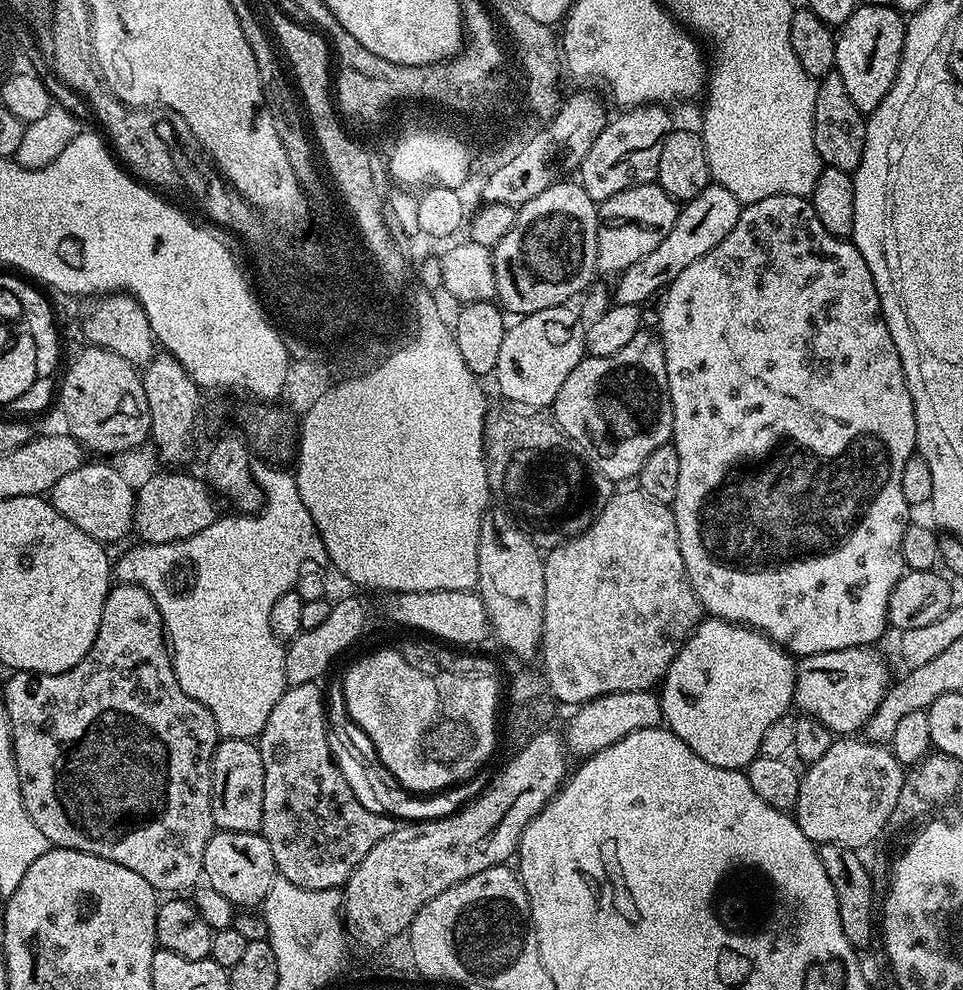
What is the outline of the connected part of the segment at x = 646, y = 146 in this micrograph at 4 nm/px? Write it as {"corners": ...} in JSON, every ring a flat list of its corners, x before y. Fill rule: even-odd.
{"corners":[[641,104,638,108,621,111,607,121,598,134,594,146,586,154,578,169,578,183,594,201,605,200,636,184,651,184,656,180,658,158,662,155,660,143,673,131,672,116,667,107]]}

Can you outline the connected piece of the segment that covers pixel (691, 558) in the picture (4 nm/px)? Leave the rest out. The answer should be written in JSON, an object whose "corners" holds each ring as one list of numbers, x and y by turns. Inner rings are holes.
{"corners":[[802,196,762,198,758,202,741,207,740,217,734,230,730,230,730,234,726,234,726,238,722,238,722,242,718,242,718,246,714,246,714,250,702,254,702,258,698,258,698,262,690,262,690,266,686,266,686,270,682,270,682,274,678,274,678,278,674,278,674,282,668,285,662,299,664,299,664,305,660,308,658,335,660,341,664,343,666,378,672,399,671,443,675,444,678,450,678,494,670,507,672,513,676,515,676,529,682,550,682,562,686,562,686,574,694,586,694,594,700,600,701,609,709,617,728,620,731,624,743,624,763,632,765,636,775,640,781,648,796,658,822,654,830,650,846,650,847,648,875,645,890,628,888,623,890,594,906,571,902,558,902,534,906,534,910,523,910,517,908,517,910,505,902,494,902,469,906,467,906,458,910,458,915,453,916,435,914,434,914,402,910,398,910,390,906,386,906,378,902,374,902,362,898,358,898,350,894,350,894,341,890,339,890,330,886,330,886,322,880,313,880,299,878,298,878,290,874,286,874,278,870,278,870,270,866,267,862,254,858,254,851,239,830,234,830,230,826,230,826,226,822,226,822,222,818,222,818,214,814,214,811,199]]}

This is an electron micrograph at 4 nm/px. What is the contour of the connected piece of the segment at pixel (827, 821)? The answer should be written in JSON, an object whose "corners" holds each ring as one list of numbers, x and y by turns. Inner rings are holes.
{"corners":[[836,738,833,739,830,750,818,758,818,762,807,765,806,771,800,777,798,802,794,809,796,825,810,838,812,843,837,844,857,850,871,845,886,826,890,814,894,814,894,806,898,806,898,794,902,794,905,769,894,758,891,747,875,744,867,738]]}

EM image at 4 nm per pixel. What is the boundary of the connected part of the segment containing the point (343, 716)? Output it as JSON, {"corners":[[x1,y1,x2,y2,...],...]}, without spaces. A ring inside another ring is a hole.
{"corners":[[336,678,329,688,326,688,326,720,330,725,330,732,333,737,336,736,342,743,356,751,356,756,360,759,360,764,364,767,366,775,372,779,372,796,377,800,379,807,385,813,399,818,404,822,423,822,425,820,441,820,444,816,452,816,459,812,461,808,470,800,476,799,490,783,490,776,487,771,481,770,475,776,451,787,445,788,435,794,425,795,423,798,417,798,413,793,399,787,395,780,391,779,381,764,378,754,374,750,374,742,366,738,366,734,350,718,346,710,346,698,344,697,344,681]]}

